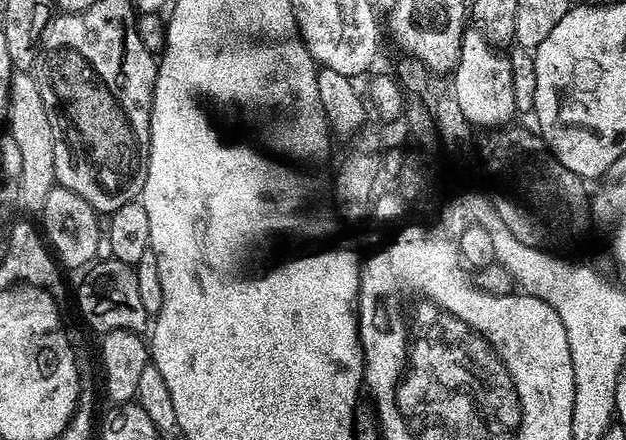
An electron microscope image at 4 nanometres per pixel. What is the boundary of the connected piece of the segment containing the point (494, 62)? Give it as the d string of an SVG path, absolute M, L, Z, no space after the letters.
M464 29L461 52L455 61L450 84L457 96L457 104L461 104L461 112L465 112L472 127L503 128L514 119L511 117L516 117L517 111L513 104L513 72L509 72L507 54L492 46L491 41L477 29Z

